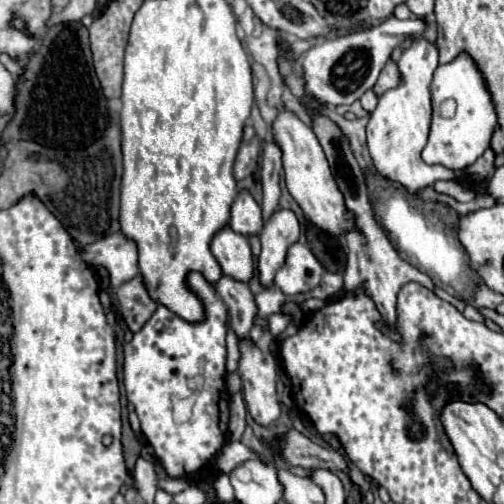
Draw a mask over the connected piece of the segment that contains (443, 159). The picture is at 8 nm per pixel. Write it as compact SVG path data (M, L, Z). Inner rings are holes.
M463 53L455 61L451 61L451 65L439 65L431 83L431 101L433 101L433 123L431 123L429 141L421 153L423 161L429 165L443 165L453 171L463 171L489 149L489 141L497 125L497 115L491 103L491 95L487 93L483 75L479 73L471 57ZM445 99L457 101L457 113L453 119L443 119L439 115L439 105Z

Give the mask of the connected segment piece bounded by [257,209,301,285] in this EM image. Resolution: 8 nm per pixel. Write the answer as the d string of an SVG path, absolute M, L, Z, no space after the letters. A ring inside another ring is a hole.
M277 209L261 231L261 255L257 275L263 285L273 285L275 271L283 265L289 245L301 235L299 219L291 209Z

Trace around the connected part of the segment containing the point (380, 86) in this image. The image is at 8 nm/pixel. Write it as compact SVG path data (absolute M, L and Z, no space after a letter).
M389 61L389 63L385 65L383 73L379 75L373 91L375 91L377 95L383 95L387 89L391 89L391 87L395 87L395 85L399 85L399 71L397 71L397 65L395 65L393 61Z

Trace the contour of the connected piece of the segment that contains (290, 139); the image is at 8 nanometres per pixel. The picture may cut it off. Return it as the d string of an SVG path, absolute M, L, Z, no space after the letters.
M281 111L277 119L273 121L273 137L283 151L283 169L285 169L287 189L293 195L293 199L299 203L299 207L303 209L305 217L315 227L319 227L321 231L325 231L327 235L335 239L351 231L357 231L355 215L345 205L345 197L335 183L335 177L329 169L323 147L319 145L313 129L307 127L297 115L289 111Z

